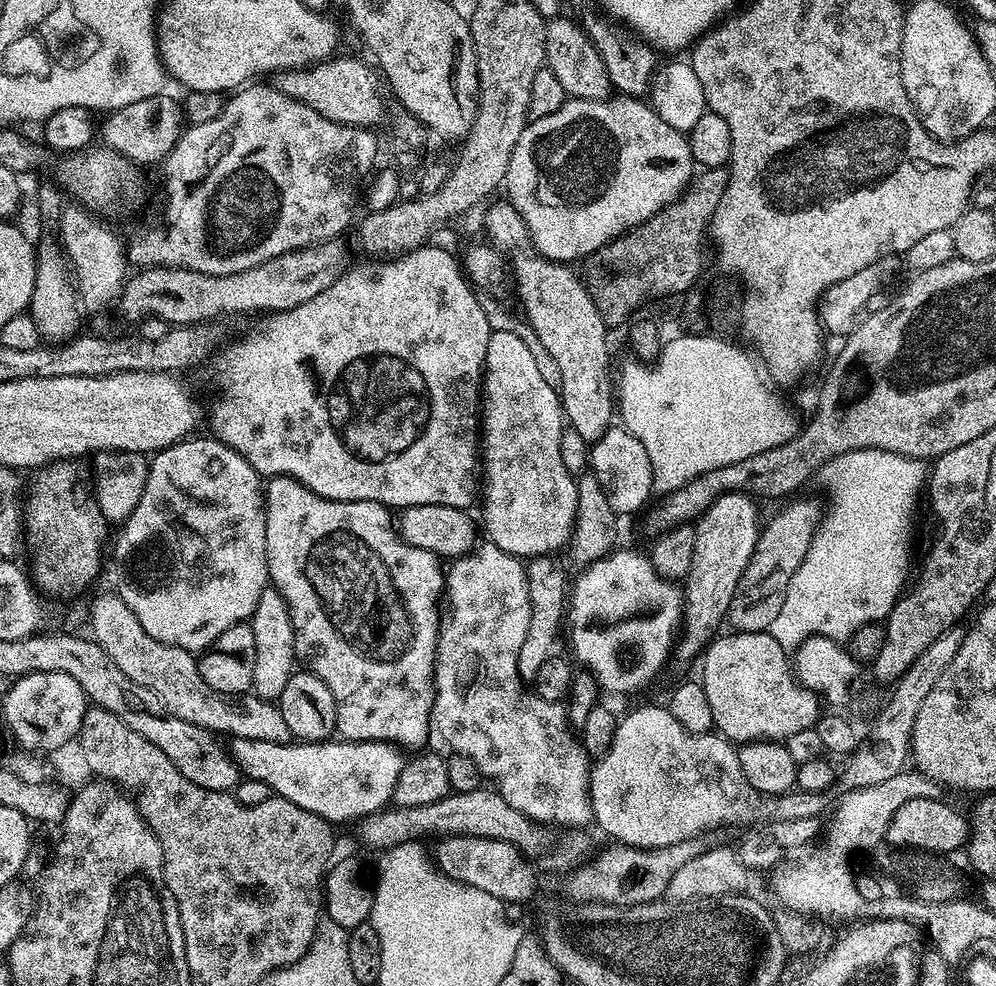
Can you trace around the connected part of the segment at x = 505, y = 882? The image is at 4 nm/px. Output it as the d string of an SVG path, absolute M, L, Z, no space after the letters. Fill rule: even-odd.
M448 834L436 844L434 859L440 871L463 884L486 890L494 898L504 901L505 905L520 904L536 892L537 869L510 842L484 838L482 836L461 836Z

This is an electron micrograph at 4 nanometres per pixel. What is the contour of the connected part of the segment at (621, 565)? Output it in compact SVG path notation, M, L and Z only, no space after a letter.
M620 548L608 553L600 560L596 560L593 564L587 565L583 569L584 572L576 581L571 581L570 591L566 596L566 632L568 628L568 640L572 643L572 652L576 655L575 663L582 664L587 672L589 672L599 684L599 687L606 693L608 692L636 692L639 688L644 688L660 671L664 668L664 663L668 660L668 651L673 651L674 645L678 640L678 633L682 628L682 617L684 615L684 598L682 588L679 583L673 582L666 576L660 576L658 570L654 570L651 559L647 555L644 556L640 552L635 552L632 548Z

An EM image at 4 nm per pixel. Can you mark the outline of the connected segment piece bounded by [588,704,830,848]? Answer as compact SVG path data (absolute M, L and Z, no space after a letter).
M662 704L640 706L617 721L611 742L589 769L588 792L595 825L612 836L613 841L636 848L666 847L683 840L695 840L719 824L756 826L773 820L820 818L830 808L829 797L822 792L793 790L780 796L767 796L754 790L754 786L746 782L736 748L729 741L715 731L686 730Z

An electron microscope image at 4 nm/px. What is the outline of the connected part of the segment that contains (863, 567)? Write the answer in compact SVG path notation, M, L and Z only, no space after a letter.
M859 448L857 452L847 452L846 454L842 454L841 456L835 456L832 460L829 460L827 464L824 465L822 469L822 477L824 476L824 484L828 487L828 496L832 501L828 504L828 513L823 513L822 519L817 523L816 533L812 535L812 541L810 542L810 548L806 550L806 556L804 561L802 562L802 566L798 566L796 568L795 574L790 578L790 586L786 590L786 598L782 602L782 610L778 610L778 618L774 618L774 622L772 623L772 627L770 629L770 635L775 641L777 645L781 649L788 648L787 650L794 650L797 646L803 642L807 636L825 636L826 638L830 638L831 640L839 640L841 642L847 641L848 637L852 635L852 633L858 631L860 627L864 627L867 624L875 624L877 622L884 622L887 616L891 612L891 608L893 604L895 604L896 600L899 599L902 592L905 591L906 582L904 584L904 579L909 579L910 570L908 574L908 530L912 524L912 511L916 508L916 499L921 499L922 489L926 484L926 464L923 460L915 460L914 458L910 458L909 456L903 456L902 454L894 454L893 452L883 452L882 450L878 450L877 448Z

